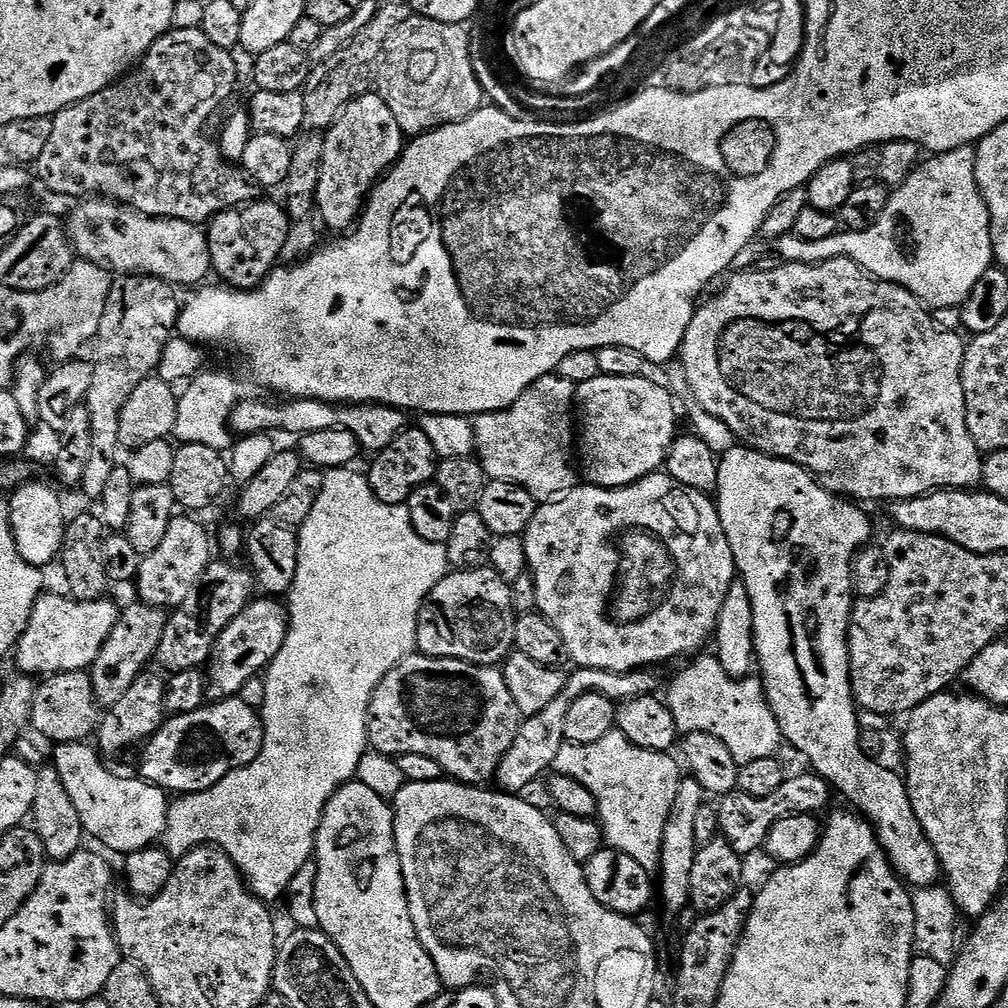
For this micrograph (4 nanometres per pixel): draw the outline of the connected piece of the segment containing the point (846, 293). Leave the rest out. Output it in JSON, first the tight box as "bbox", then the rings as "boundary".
{"bbox":[682,258,985,502],"boundary":[[[824,258],[819,262],[781,263],[776,267],[780,268],[772,268],[769,272],[753,270],[735,273],[728,288],[722,289],[713,300],[705,304],[703,301],[692,313],[692,321],[684,335],[682,357],[688,384],[700,399],[699,407],[724,422],[741,445],[765,452],[768,456],[777,456],[779,460],[794,462],[812,473],[828,491],[856,502],[897,502],[929,496],[932,492],[975,489],[984,479],[985,457],[968,429],[968,407],[962,386],[965,337],[939,328],[932,321],[933,313],[920,303],[913,292],[907,292],[897,284],[877,280],[850,259]]]}

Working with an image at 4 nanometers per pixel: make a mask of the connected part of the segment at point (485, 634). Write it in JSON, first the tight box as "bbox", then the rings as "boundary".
{"bbox":[416,566,518,666],"boundary":[[[491,566],[449,571],[429,596],[426,615],[416,634],[419,651],[441,660],[465,660],[481,666],[507,661],[516,642],[518,619],[518,612],[512,609],[512,588]]]}

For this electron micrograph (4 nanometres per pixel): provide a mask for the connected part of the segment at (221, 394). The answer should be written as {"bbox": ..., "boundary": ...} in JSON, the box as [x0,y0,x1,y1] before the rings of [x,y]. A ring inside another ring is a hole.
{"bbox":[175,370,241,453],"boundary":[[[204,370],[187,381],[185,392],[178,396],[178,418],[176,419],[175,439],[181,445],[197,444],[212,447],[220,453],[227,453],[234,444],[234,432],[229,420],[237,404],[241,402],[240,384],[228,372]]]}

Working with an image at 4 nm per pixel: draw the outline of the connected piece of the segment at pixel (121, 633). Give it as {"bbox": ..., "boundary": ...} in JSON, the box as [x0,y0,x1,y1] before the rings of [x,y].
{"bbox":[90,602,169,706],"boundary":[[[143,602],[135,603],[130,605],[127,611],[123,611],[116,627],[107,635],[107,642],[99,659],[90,669],[96,699],[104,706],[116,704],[122,698],[122,694],[126,694],[126,690],[134,686],[141,672],[151,665],[148,663],[154,660],[160,651],[162,634],[169,617],[159,608],[149,608]]]}

